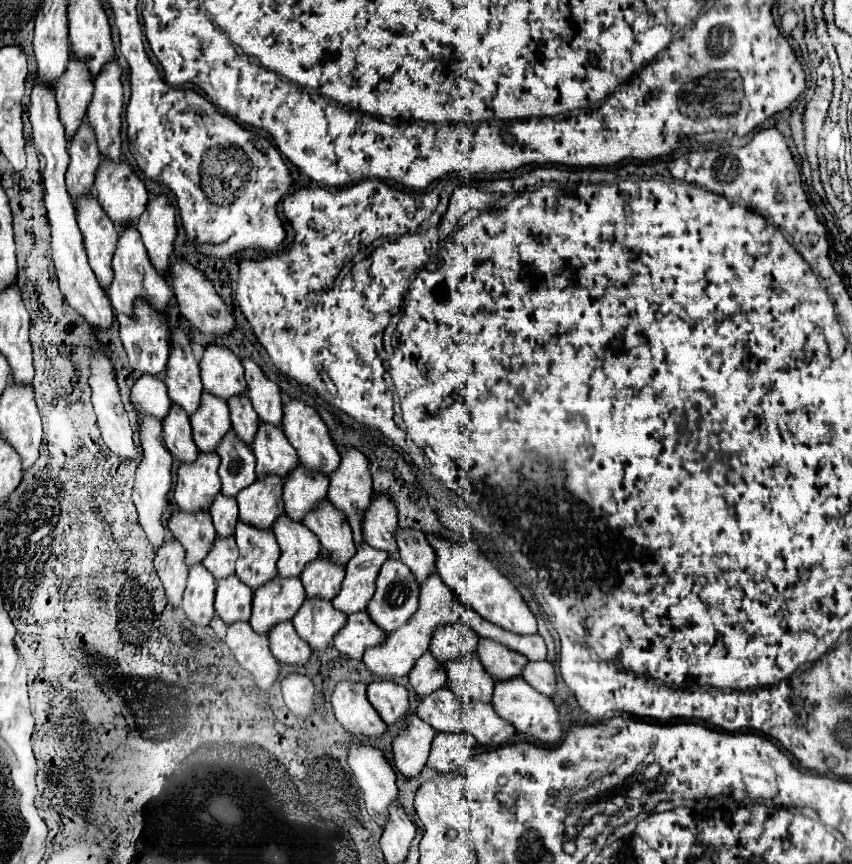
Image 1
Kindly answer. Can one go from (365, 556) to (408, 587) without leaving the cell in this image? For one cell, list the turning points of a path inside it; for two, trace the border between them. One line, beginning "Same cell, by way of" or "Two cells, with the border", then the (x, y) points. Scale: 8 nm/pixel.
Two cells, with the border (367, 611), (367, 603), (370, 603), (370, 600), (374, 597), (375, 583), (379, 571), (382, 569), (382, 564), (389, 557)

